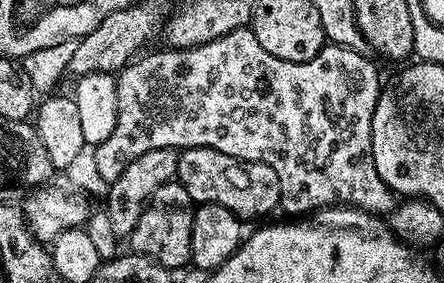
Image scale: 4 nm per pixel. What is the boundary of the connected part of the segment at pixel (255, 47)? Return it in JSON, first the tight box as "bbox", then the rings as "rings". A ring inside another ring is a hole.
{"bbox":[92,27,398,217],"rings":[[[240,27],[234,33],[226,33],[226,37],[218,37],[214,41],[203,43],[197,47],[163,50],[156,51],[153,55],[145,54],[143,57],[137,58],[116,75],[118,121],[114,125],[114,133],[110,133],[110,137],[106,137],[106,141],[95,144],[93,151],[96,152],[92,155],[92,163],[96,166],[97,173],[105,179],[105,184],[110,185],[115,179],[122,177],[122,169],[126,169],[126,165],[130,165],[130,161],[142,157],[142,153],[150,153],[154,149],[166,149],[167,147],[173,149],[209,147],[210,149],[218,149],[218,153],[226,153],[235,159],[244,159],[247,163],[265,163],[270,165],[270,169],[274,169],[274,173],[278,173],[280,207],[282,211],[288,214],[285,215],[288,217],[308,217],[317,211],[323,211],[329,207],[354,207],[362,211],[369,211],[372,215],[384,217],[396,206],[398,202],[397,196],[389,191],[388,186],[382,181],[382,177],[378,177],[378,169],[374,169],[372,122],[374,121],[376,102],[382,90],[382,82],[380,83],[380,71],[371,63],[371,58],[354,53],[345,47],[325,45],[310,61],[302,61],[301,63],[282,61],[282,57],[274,57],[274,53],[266,53],[266,49],[262,49],[262,45],[258,45],[258,37],[254,37],[254,33],[248,27]],[[296,99],[298,99],[298,109],[300,109],[300,103],[306,101],[306,137],[272,137],[272,139],[266,137],[268,143],[254,143],[258,137],[248,137],[244,133],[240,135],[240,109],[254,109],[254,111],[258,111],[260,119],[268,111],[270,119],[276,119],[278,113],[282,113],[282,107],[284,107],[284,111],[286,111],[286,107],[294,107]],[[316,135],[320,135],[320,141],[322,141],[322,135],[324,135],[324,161],[316,161],[318,157],[314,157],[312,149],[304,149],[304,147],[312,147],[314,145],[312,141],[316,141]]]}

